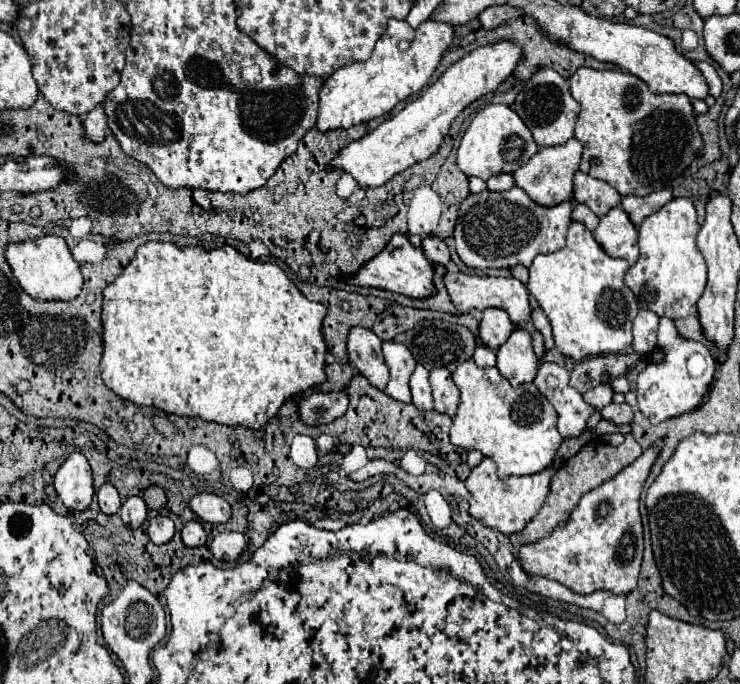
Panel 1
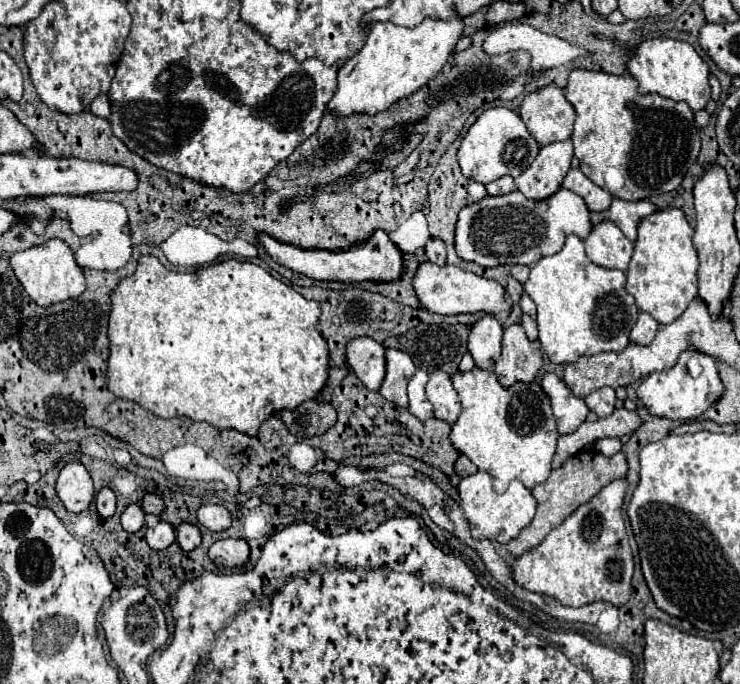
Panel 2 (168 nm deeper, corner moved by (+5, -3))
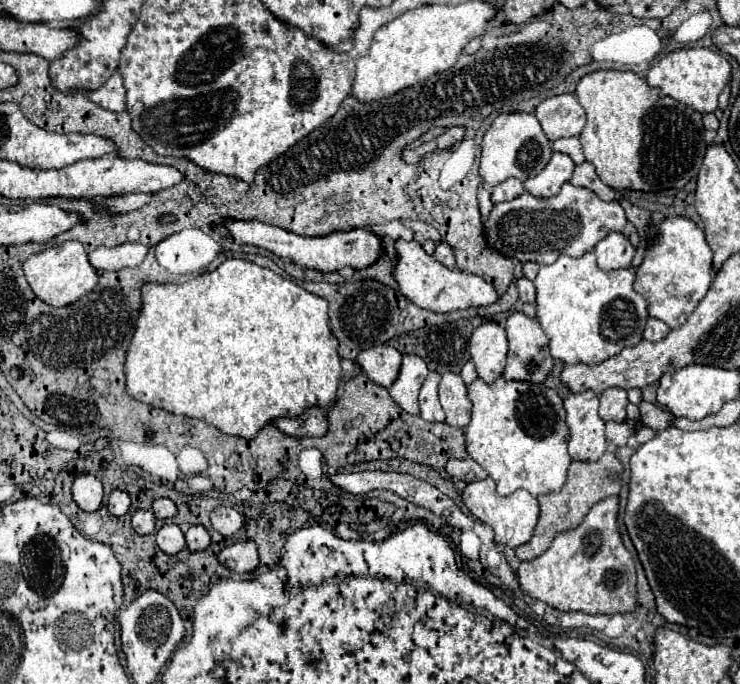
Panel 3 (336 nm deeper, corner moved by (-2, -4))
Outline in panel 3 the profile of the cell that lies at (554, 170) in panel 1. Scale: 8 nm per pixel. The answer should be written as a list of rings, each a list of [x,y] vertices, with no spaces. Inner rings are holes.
[[[554,152],[546,168],[540,174],[528,178],[524,182],[524,188],[536,198],[550,198],[558,194],[560,186],[572,178],[572,172],[574,172],[572,158],[564,152]]]

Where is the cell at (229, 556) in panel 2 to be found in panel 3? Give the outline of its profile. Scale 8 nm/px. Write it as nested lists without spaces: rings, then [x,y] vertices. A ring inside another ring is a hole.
[[[252,540],[234,542],[218,554],[218,560],[222,566],[226,566],[238,574],[252,572],[258,566],[258,550],[256,550],[256,544]]]

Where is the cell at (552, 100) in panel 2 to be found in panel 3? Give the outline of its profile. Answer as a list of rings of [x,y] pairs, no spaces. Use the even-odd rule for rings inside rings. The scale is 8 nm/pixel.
[[[558,94],[540,102],[534,110],[534,116],[542,124],[548,140],[560,140],[570,136],[580,136],[586,114],[574,94]]]

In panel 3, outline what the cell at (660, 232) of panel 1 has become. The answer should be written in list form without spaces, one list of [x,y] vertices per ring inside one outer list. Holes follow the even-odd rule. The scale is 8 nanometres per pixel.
[[[674,216],[674,218],[666,218],[658,224],[654,240],[650,244],[650,248],[646,250],[644,262],[636,268],[636,280],[634,280],[634,290],[648,302],[648,314],[652,318],[658,318],[662,322],[666,322],[670,328],[678,328],[686,322],[686,318],[694,312],[694,308],[698,306],[698,302],[706,296],[710,284],[712,284],[712,250],[704,240],[704,232],[688,218],[682,216]]]

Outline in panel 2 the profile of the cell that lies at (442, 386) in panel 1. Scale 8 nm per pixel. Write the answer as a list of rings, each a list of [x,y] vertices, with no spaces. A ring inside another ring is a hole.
[[[433,371],[427,383],[427,399],[435,409],[435,417],[453,425],[461,413],[457,391],[451,385],[451,377],[445,371]]]

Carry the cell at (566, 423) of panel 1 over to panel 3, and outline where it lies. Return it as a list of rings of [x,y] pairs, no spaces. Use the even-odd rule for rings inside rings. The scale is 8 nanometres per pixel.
[[[594,392],[568,394],[564,398],[566,424],[570,428],[568,450],[572,460],[596,462],[606,452],[604,420],[598,416],[598,396]]]

